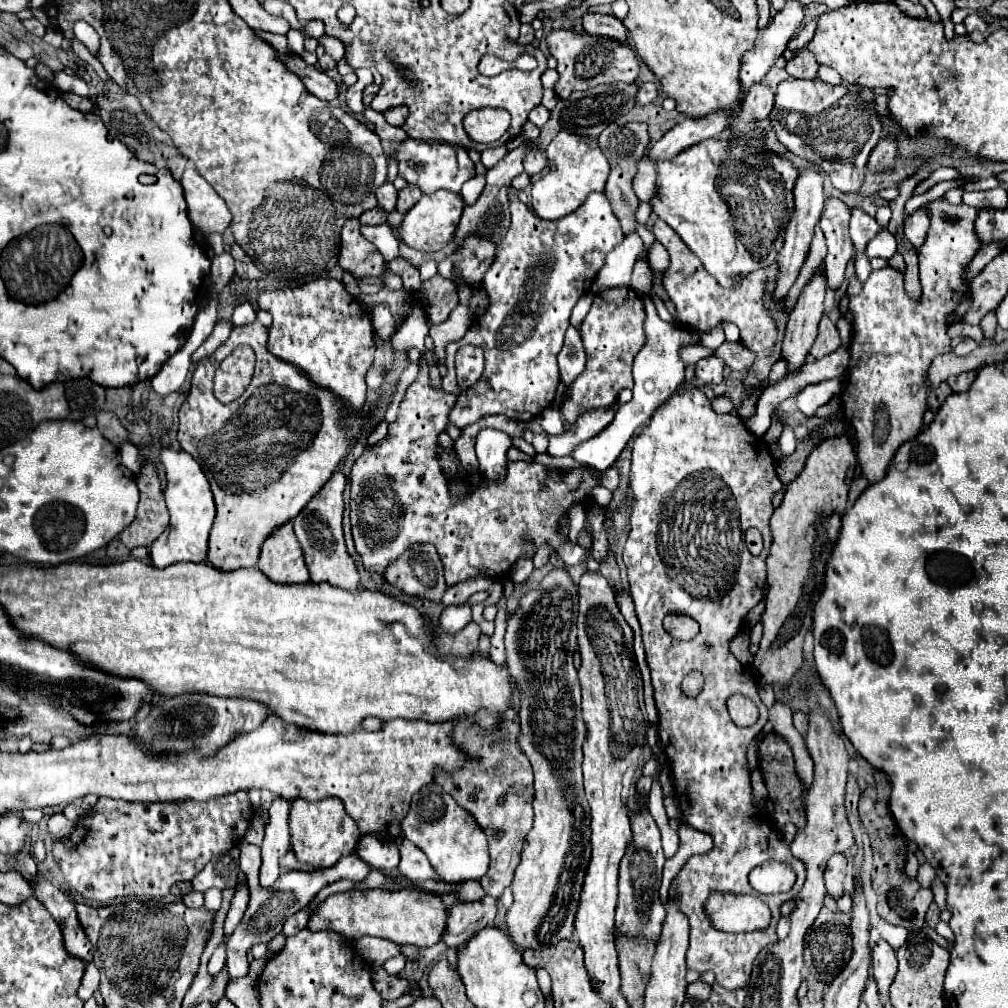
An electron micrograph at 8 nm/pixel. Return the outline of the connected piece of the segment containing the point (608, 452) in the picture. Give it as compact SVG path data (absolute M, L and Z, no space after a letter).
M645 299L645 329L647 329L647 343L645 347L637 353L635 363L633 363L633 377L635 377L635 387L633 387L633 399L625 405L619 407L615 419L611 421L611 425L607 425L607 429L603 429L603 433L597 433L595 437L591 437L589 441L583 441L581 445L577 445L577 449L573 449L571 457L577 463L585 463L585 465L593 465L599 471L609 469L615 459L619 457L619 453L625 449L627 441L633 437L635 429L645 425L647 419L651 419L651 415L655 413L655 409L659 405L663 405L663 401L667 401L675 389L679 387L679 383L683 383L683 371L685 365L679 357L679 349L683 345L699 345L701 339L697 333L689 333L689 331L681 331L681 329L673 329L669 323L661 321L661 317L657 315L657 309L653 305L651 299Z

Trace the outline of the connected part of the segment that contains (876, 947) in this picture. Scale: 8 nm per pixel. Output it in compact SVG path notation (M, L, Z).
M879 939L873 943L873 961L871 961L871 969L873 969L873 979L877 983L877 989L881 995L889 993L889 985L895 979L897 973L897 957L895 957L895 949Z

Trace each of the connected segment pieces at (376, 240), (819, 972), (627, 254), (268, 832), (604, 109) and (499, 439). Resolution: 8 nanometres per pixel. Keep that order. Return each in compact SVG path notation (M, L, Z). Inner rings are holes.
M383 223L383 225L363 225L359 231L363 233L365 239L369 239L381 251L385 261L391 261L399 255L399 243L393 237L387 223ZM387 257L391 257L391 259L387 259Z
M827 895L825 905L815 919L815 925L805 935L805 967L813 977L819 981L825 981L827 977L837 977L843 971L843 965L847 965L851 955L851 915L845 915L837 909L837 903Z
M635 232L626 235L613 251L609 251L605 259L605 267L595 277L591 291L599 293L607 287L621 287L621 285L627 287L631 281L631 271L633 271L635 261L641 253L643 253L641 237Z
M277 797L269 809L269 823L265 827L265 839L261 845L261 887L269 887L279 877L279 857L291 851L291 835L289 835L289 809L291 803Z
M597 85L595 89L587 89L583 93L573 93L569 99L559 99L557 107L551 111L551 119L545 123L545 127L541 129L541 135L535 143L535 147L539 151L545 151L547 145L553 141L553 137L557 137L557 133L563 129L567 133L577 133L577 135L585 135L585 137L599 137L599 133L611 123L611 121L619 121L625 113L629 113L635 107L635 97L637 97L637 89L639 85Z
M482 429L477 435L477 459L479 469L489 481L503 481L507 467L507 449L511 447L511 437L497 429Z

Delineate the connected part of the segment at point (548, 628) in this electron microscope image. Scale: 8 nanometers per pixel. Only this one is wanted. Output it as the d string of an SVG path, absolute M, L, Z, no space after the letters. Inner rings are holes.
M557 567L519 601L519 607L507 621L505 633L507 667L521 695L519 745L529 757L535 771L535 823L529 835L525 837L521 863L511 883L513 905L509 907L505 917L507 935L519 951L551 947L561 939L573 937L573 919L579 905L583 877L591 859L591 815L583 793L581 773L581 745L585 741L585 723L581 717L581 687L577 679L577 669L573 665L573 653L577 651L577 601L577 585L565 569Z

